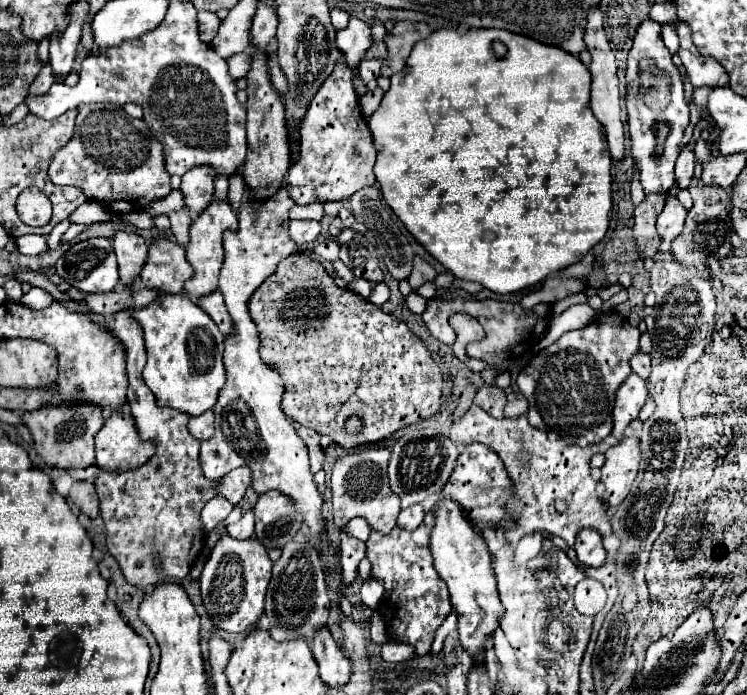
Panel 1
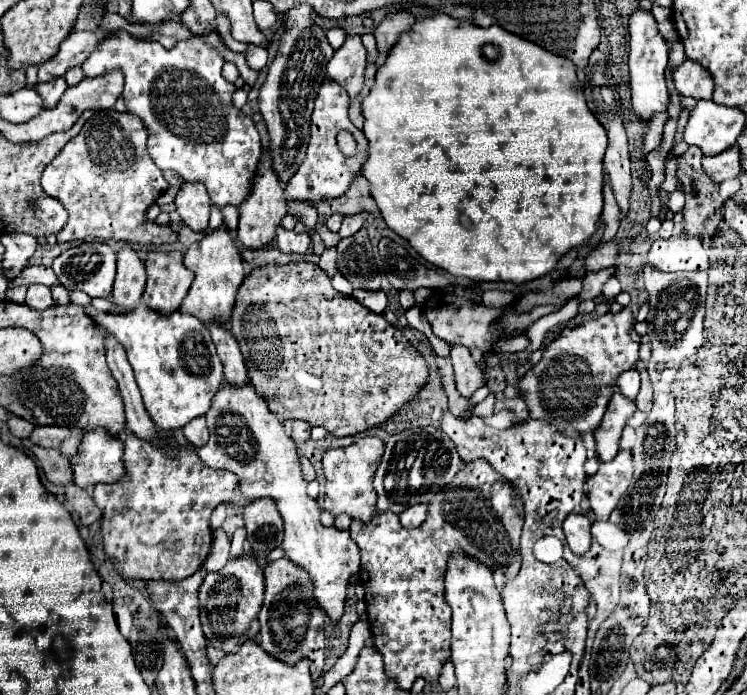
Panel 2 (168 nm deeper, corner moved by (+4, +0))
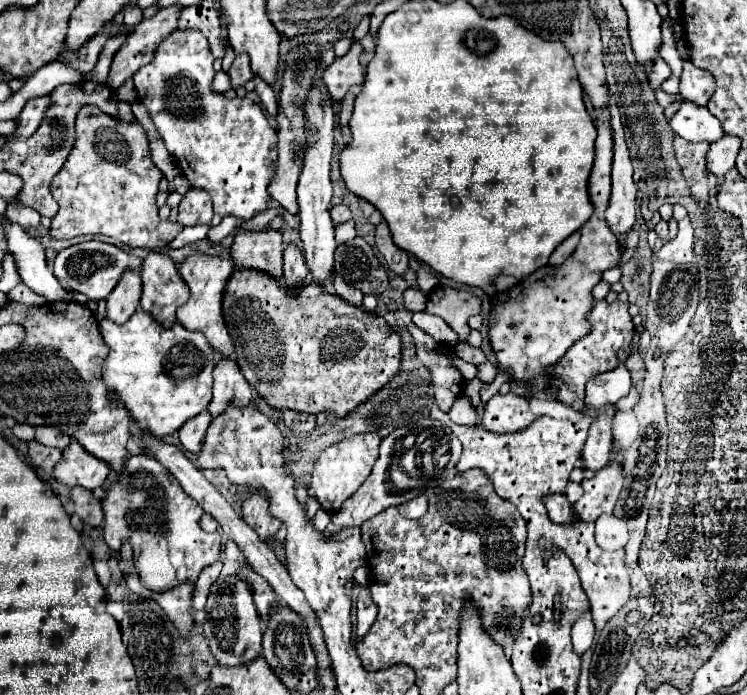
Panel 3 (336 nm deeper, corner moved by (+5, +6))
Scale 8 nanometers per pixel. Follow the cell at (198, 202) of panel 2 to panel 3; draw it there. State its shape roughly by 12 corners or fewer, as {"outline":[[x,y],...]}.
{"outline":[[190,188],[178,222],[208,224],[212,200],[206,190]]}

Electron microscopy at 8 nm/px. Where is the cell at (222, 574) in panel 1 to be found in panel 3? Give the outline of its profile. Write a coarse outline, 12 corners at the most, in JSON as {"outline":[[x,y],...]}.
{"outline":[[218,578],[204,634],[218,664],[260,658],[262,622],[252,590]]}

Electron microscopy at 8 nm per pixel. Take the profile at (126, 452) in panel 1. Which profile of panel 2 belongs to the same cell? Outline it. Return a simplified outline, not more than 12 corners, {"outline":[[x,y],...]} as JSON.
{"outline":[[85,432],[73,458],[75,484],[117,482],[123,442]]}

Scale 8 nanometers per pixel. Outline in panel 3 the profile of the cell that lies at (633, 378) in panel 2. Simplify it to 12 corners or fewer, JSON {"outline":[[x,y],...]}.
{"outline":[[626,366],[598,374],[586,386],[584,410],[616,404],[630,392]]}

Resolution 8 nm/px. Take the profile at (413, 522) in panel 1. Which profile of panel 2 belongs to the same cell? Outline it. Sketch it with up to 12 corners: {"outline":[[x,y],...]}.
{"outline":[[427,504],[399,514],[405,528],[417,528],[427,516]]}

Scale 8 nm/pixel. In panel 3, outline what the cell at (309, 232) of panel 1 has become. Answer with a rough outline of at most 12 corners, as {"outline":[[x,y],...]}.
{"outline":[[284,248],[284,284],[288,292],[306,282],[308,268],[302,250]]}

